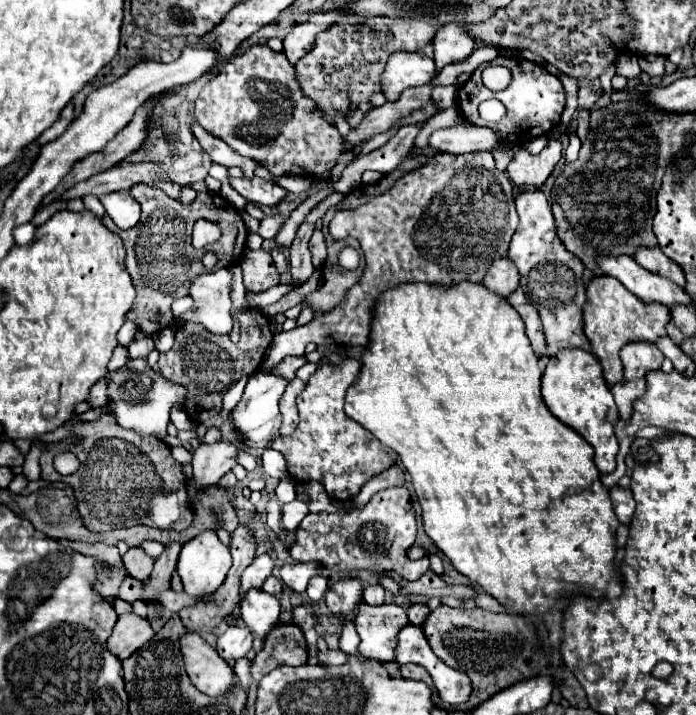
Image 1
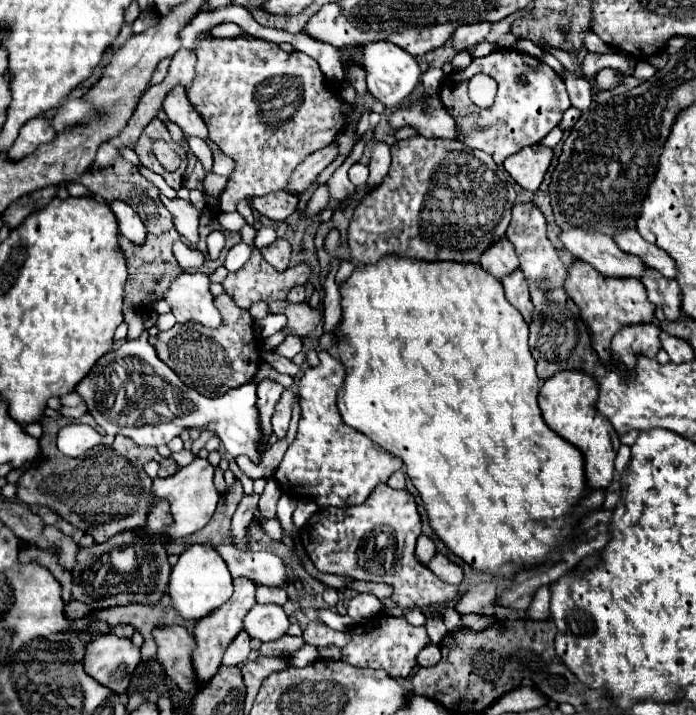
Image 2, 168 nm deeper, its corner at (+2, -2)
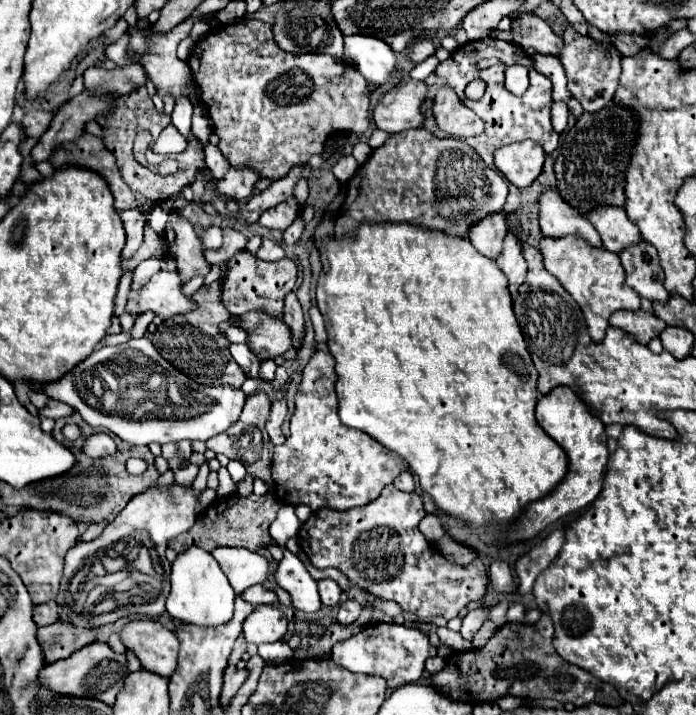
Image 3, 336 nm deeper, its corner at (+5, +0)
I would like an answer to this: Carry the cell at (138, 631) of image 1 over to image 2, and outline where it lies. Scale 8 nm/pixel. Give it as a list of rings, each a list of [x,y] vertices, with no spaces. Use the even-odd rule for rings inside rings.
[[[107,633],[91,641],[89,653],[85,653],[85,671],[101,685],[123,693],[139,659],[141,651],[131,639]]]

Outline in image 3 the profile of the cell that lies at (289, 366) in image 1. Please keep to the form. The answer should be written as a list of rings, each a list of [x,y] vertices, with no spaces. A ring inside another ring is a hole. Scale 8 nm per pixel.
[[[256,393],[256,395],[250,395],[246,399],[246,405],[242,409],[242,415],[240,419],[230,425],[222,435],[216,435],[212,439],[206,441],[206,447],[214,453],[224,453],[228,459],[234,459],[234,461],[240,461],[248,473],[252,473],[254,477],[262,479],[268,483],[270,487],[270,493],[274,495],[274,489],[272,489],[272,479],[270,479],[270,453],[268,453],[268,443],[270,439],[266,439],[266,429],[264,429],[264,423],[268,419],[268,413],[270,413],[270,399],[266,397],[266,393]]]

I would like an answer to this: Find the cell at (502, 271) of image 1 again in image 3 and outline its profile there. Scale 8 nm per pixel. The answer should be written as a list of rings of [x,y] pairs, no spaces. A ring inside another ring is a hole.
[[[494,213],[494,215],[486,215],[478,223],[474,223],[468,231],[468,237],[482,255],[496,259],[498,253],[502,251],[502,239],[506,237],[506,233],[508,233],[506,215]]]

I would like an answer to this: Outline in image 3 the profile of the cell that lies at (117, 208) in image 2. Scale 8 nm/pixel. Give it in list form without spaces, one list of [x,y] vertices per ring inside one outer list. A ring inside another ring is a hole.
[[[128,209],[128,211],[120,211],[120,217],[124,221],[124,229],[126,229],[126,247],[122,251],[122,257],[124,259],[130,259],[138,247],[142,245],[142,239],[144,239],[144,225],[146,225],[146,219],[144,215],[138,211],[138,209]]]

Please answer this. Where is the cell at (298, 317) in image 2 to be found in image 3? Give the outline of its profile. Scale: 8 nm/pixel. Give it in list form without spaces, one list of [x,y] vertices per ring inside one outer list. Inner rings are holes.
[[[262,311],[240,315],[238,327],[248,333],[246,345],[258,355],[260,363],[276,359],[292,347],[288,325],[282,319],[270,319],[262,315]]]

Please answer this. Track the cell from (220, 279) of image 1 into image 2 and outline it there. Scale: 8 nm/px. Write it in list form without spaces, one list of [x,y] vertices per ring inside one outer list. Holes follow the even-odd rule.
[[[181,273],[181,277],[173,281],[165,299],[171,305],[177,323],[193,321],[211,329],[221,325],[221,313],[215,307],[209,285],[211,279],[205,273]]]

